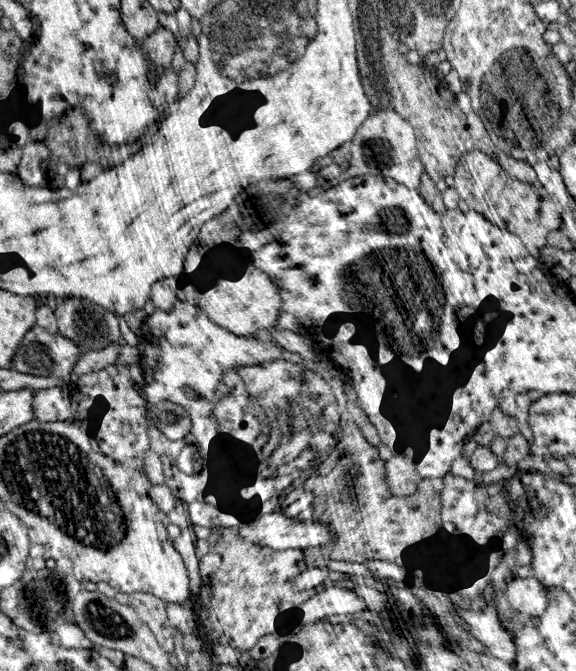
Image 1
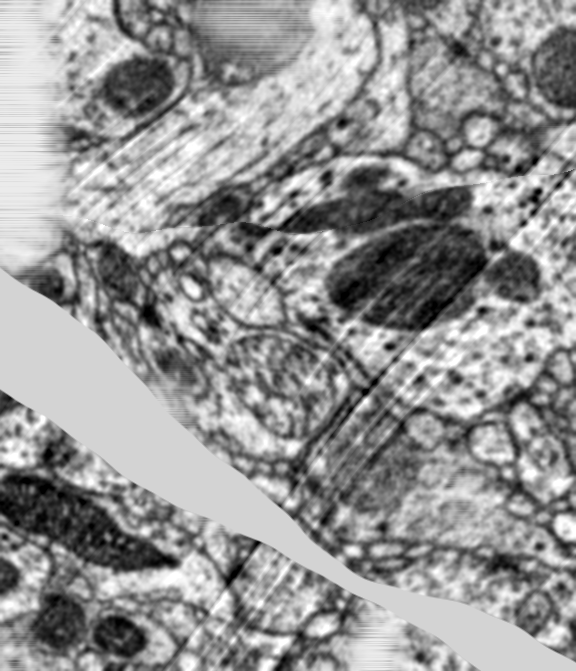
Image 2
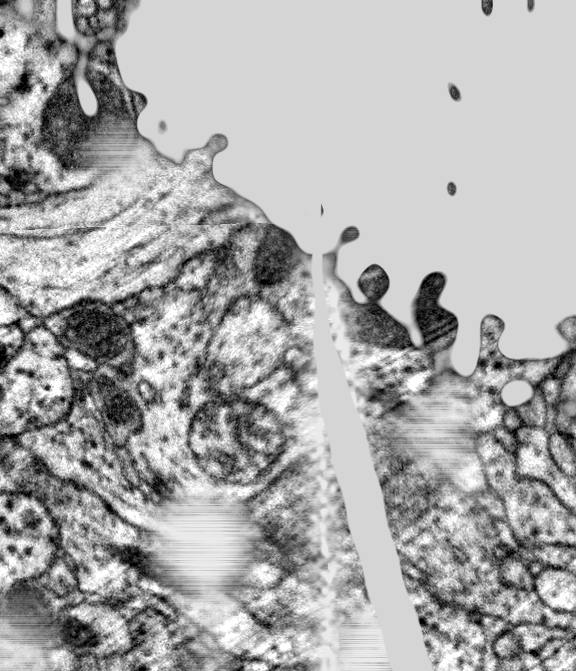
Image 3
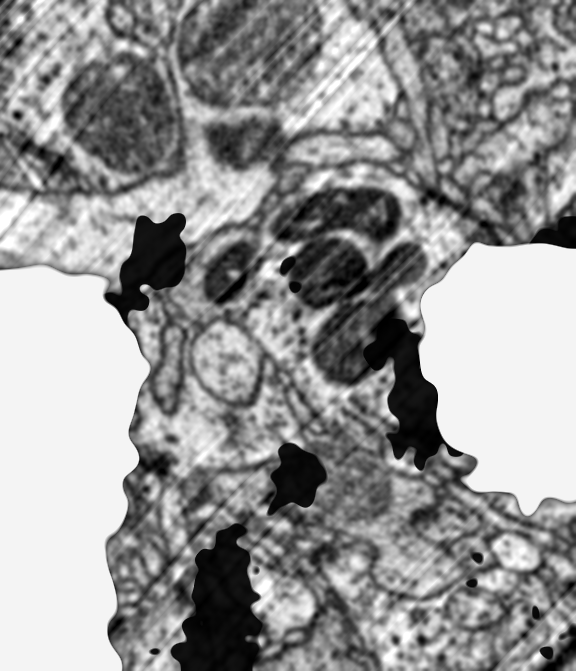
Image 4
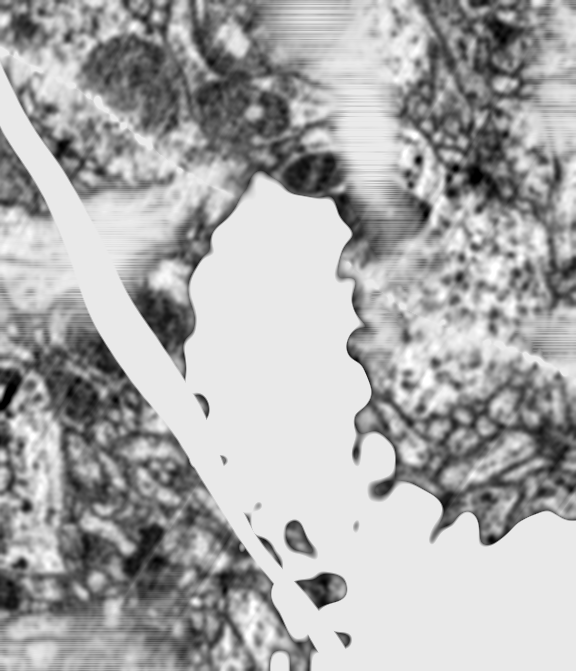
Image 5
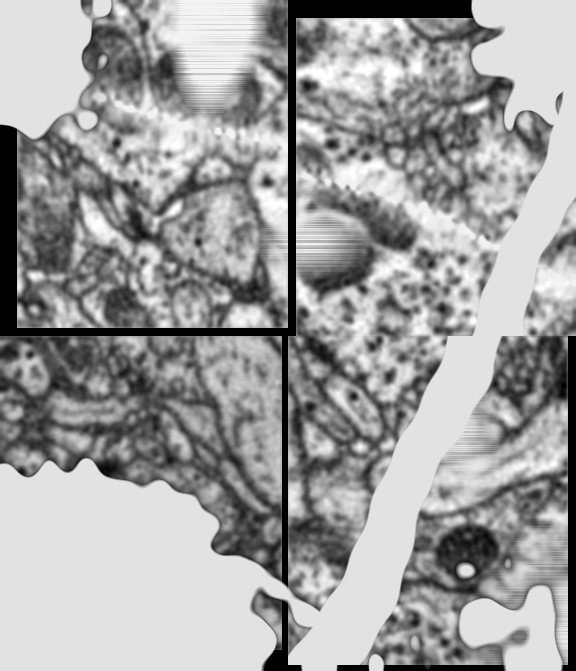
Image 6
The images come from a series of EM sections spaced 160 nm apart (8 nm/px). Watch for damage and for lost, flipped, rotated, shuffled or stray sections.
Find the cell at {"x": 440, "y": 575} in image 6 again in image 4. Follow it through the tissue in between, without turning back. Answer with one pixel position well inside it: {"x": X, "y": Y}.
{"x": 455, "y": 520}

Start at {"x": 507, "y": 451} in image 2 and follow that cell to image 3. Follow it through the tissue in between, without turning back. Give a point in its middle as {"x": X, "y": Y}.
{"x": 466, "y": 470}

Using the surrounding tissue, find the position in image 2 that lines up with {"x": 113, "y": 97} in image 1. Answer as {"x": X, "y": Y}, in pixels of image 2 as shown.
{"x": 99, "y": 93}

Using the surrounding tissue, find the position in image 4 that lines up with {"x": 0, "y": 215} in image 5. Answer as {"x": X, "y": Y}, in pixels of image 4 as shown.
{"x": 9, "y": 211}

